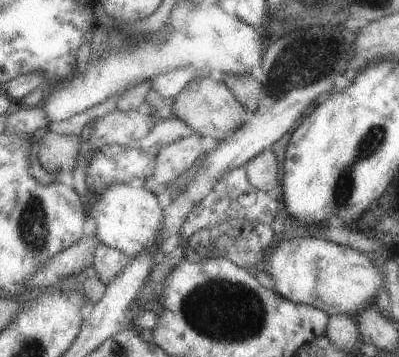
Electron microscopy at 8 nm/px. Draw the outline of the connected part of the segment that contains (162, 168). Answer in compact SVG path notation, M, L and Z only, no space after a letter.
M201 134L187 135L158 148L153 161L155 163L153 171L141 187L151 189L156 196L160 197L165 187L171 185L200 155L202 138Z

